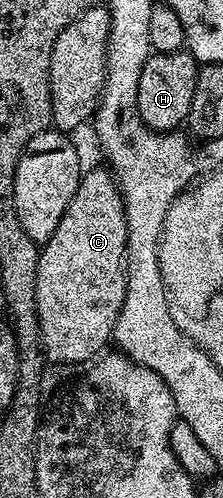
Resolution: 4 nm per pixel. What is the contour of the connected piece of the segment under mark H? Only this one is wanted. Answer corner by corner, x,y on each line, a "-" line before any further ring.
186,49
174,50
168,54
152,53
141,68
139,87
137,88
137,108
145,125
153,132
175,132
186,123
193,104
193,88
197,88
197,76
200,63

